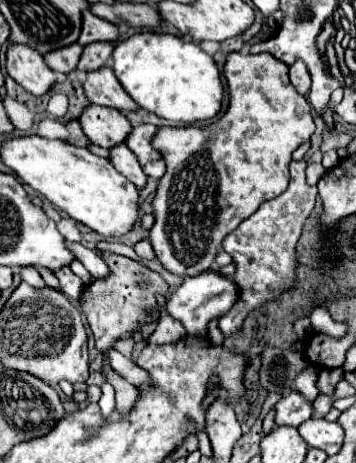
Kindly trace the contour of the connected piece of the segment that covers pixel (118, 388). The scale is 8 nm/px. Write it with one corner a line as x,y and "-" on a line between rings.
105,357
105,375
107,375
107,381
115,387
115,395
117,395
117,411
121,411
121,413
131,411
131,407
135,405
139,393
137,393
137,389
135,389
129,381
125,381
119,373
115,373
115,371
111,369
107,357

